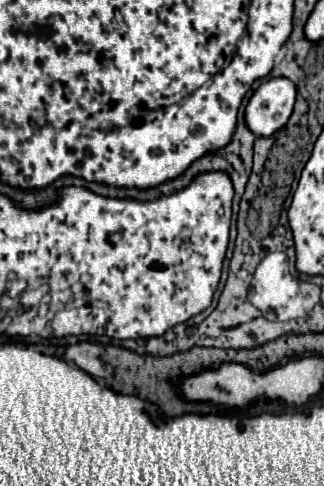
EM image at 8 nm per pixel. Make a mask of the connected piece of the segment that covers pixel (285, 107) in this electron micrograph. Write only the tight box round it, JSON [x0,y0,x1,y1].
[246,78,296,138]

